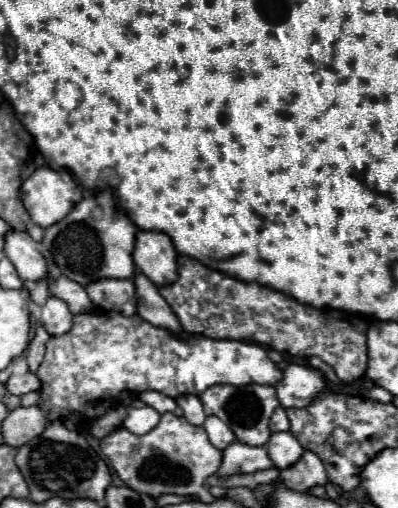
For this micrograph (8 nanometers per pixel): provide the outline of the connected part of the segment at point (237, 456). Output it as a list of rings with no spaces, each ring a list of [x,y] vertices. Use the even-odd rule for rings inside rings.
[[[233,442],[223,450],[223,462],[215,472],[217,478],[229,478],[235,474],[259,472],[273,468],[271,458],[263,446],[249,446],[243,442]]]

